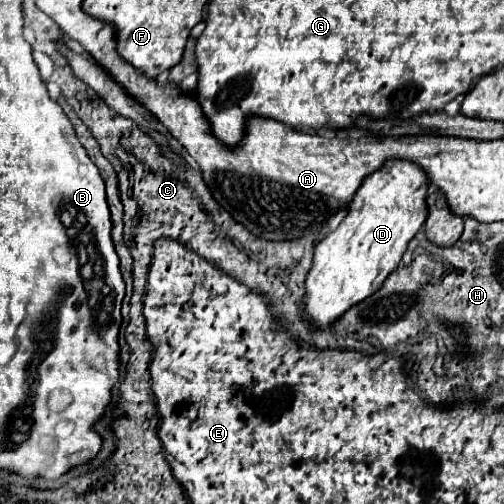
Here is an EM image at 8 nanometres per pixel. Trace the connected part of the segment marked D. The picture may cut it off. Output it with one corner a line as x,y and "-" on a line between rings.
387,159
381,169
363,179
361,187
357,189
355,197
347,207
349,213
343,219
343,223
325,239
321,239
315,247
315,261
305,281
307,293
303,299
303,311
311,321
315,321
321,327
327,327
347,309
367,299
383,285
385,277
395,269
395,265
399,265
411,237
417,235
417,231
423,227
427,219
427,189
429,179
425,171
417,163
411,163
407,159

